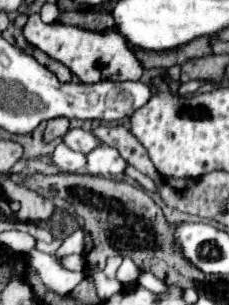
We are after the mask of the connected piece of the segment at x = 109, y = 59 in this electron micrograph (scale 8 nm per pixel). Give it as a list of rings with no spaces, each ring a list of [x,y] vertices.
[[[28,16],[24,36],[32,46],[40,48],[50,58],[68,66],[70,72],[80,78],[80,82],[92,84],[100,80],[140,80],[142,76],[142,64],[128,48],[126,38],[118,32],[118,28],[114,28],[112,32],[96,32],[60,22],[44,24],[40,16]]]

